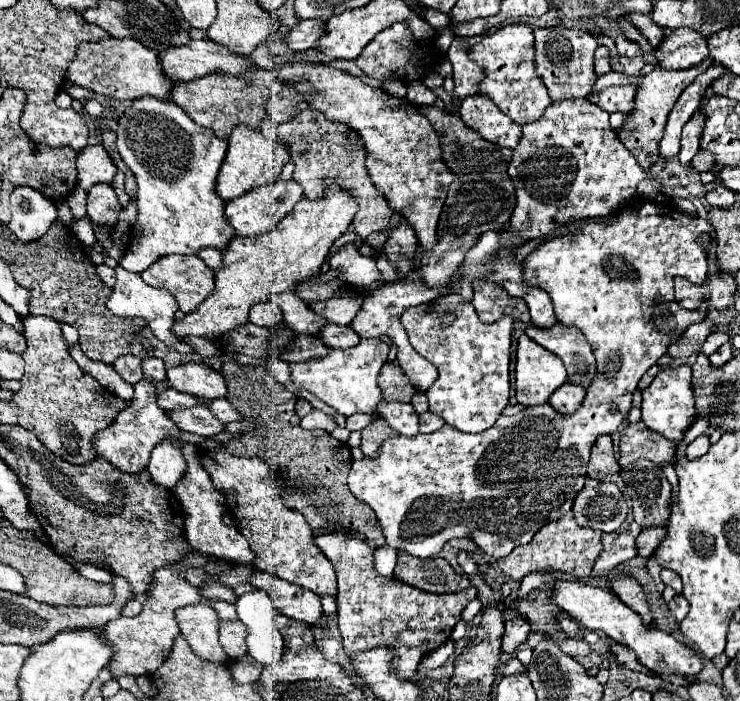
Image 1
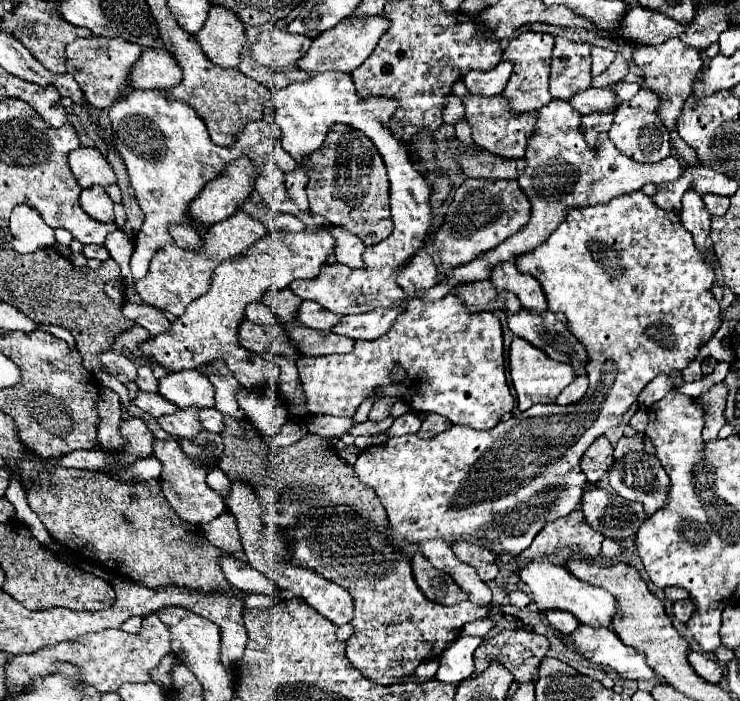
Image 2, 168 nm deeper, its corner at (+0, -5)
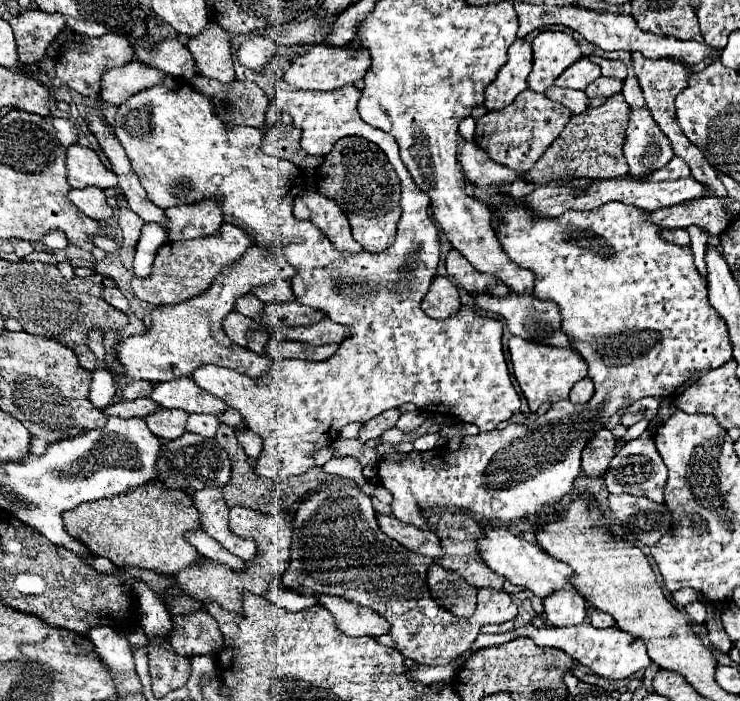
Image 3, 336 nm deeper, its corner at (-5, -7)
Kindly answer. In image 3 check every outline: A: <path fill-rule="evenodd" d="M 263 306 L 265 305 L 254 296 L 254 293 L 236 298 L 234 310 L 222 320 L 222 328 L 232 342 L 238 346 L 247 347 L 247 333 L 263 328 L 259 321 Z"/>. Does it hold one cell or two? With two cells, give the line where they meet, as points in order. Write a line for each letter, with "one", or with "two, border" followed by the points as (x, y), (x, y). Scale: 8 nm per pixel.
A: two, border (234, 310), (246, 315), (258, 321)

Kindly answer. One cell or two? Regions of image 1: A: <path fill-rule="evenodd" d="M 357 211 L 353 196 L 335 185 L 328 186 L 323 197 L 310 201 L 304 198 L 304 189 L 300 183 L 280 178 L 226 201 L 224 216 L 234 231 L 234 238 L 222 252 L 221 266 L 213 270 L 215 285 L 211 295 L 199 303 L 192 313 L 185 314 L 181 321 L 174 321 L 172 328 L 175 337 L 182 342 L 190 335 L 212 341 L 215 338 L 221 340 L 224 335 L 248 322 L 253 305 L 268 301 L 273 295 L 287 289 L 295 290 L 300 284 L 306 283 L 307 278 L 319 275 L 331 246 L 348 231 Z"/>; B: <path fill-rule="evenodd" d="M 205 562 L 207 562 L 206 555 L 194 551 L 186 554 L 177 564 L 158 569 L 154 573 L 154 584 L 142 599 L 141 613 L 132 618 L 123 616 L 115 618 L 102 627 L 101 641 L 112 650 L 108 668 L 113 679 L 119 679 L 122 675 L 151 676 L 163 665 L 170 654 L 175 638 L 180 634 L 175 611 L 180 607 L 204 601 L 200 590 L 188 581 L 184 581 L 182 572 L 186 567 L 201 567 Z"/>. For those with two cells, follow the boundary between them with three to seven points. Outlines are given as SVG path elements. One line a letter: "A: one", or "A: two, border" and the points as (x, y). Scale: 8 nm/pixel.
A: two, border (304, 198), (271, 230), (253, 236), (234, 237)
B: one

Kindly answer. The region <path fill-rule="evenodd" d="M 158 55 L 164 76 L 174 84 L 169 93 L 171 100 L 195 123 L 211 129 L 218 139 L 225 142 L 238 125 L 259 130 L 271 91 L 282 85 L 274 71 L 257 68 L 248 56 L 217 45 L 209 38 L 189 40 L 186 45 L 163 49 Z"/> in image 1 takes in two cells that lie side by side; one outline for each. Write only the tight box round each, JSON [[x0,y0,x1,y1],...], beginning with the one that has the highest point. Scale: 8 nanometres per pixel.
[[158,38,257,84],[169,69,282,142]]

